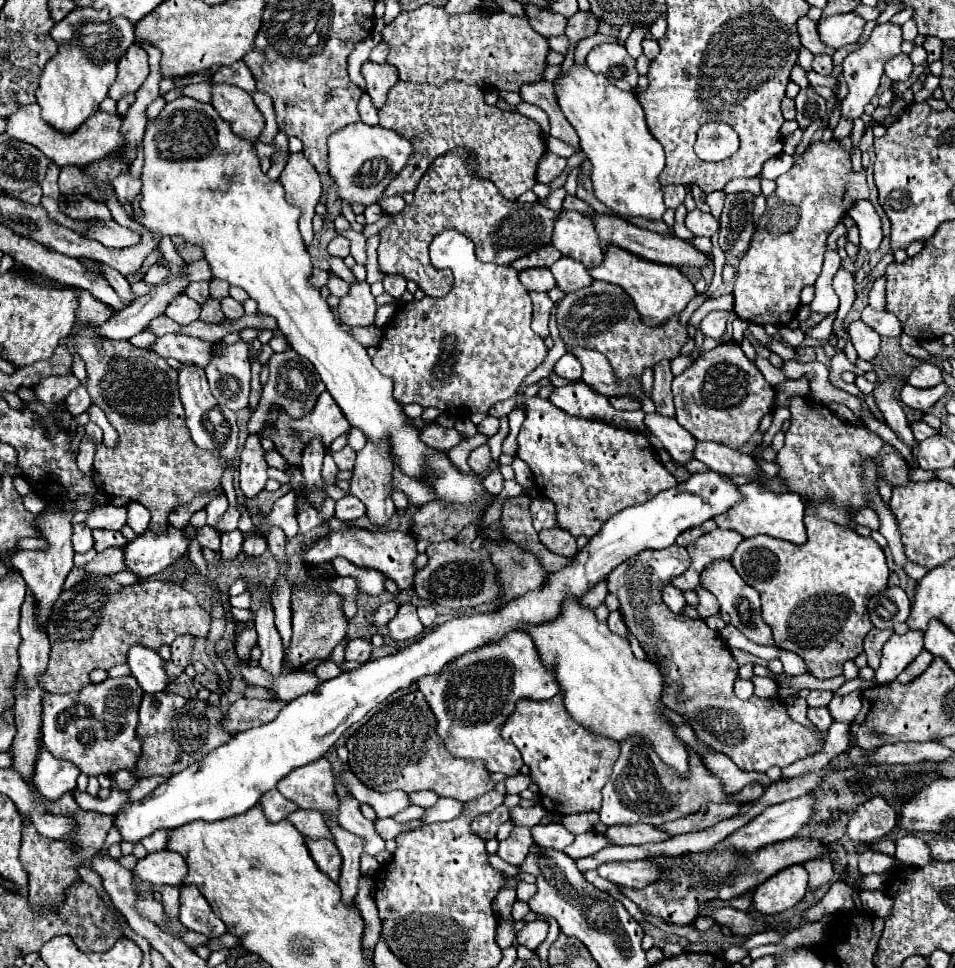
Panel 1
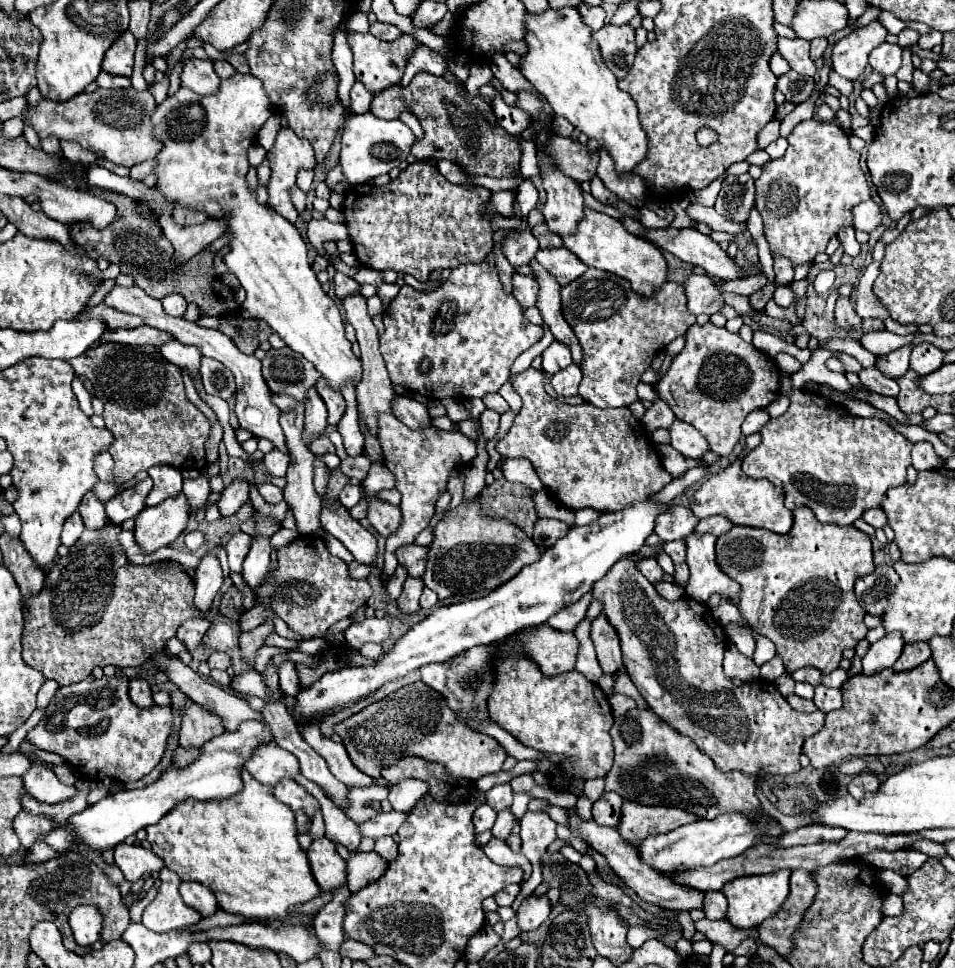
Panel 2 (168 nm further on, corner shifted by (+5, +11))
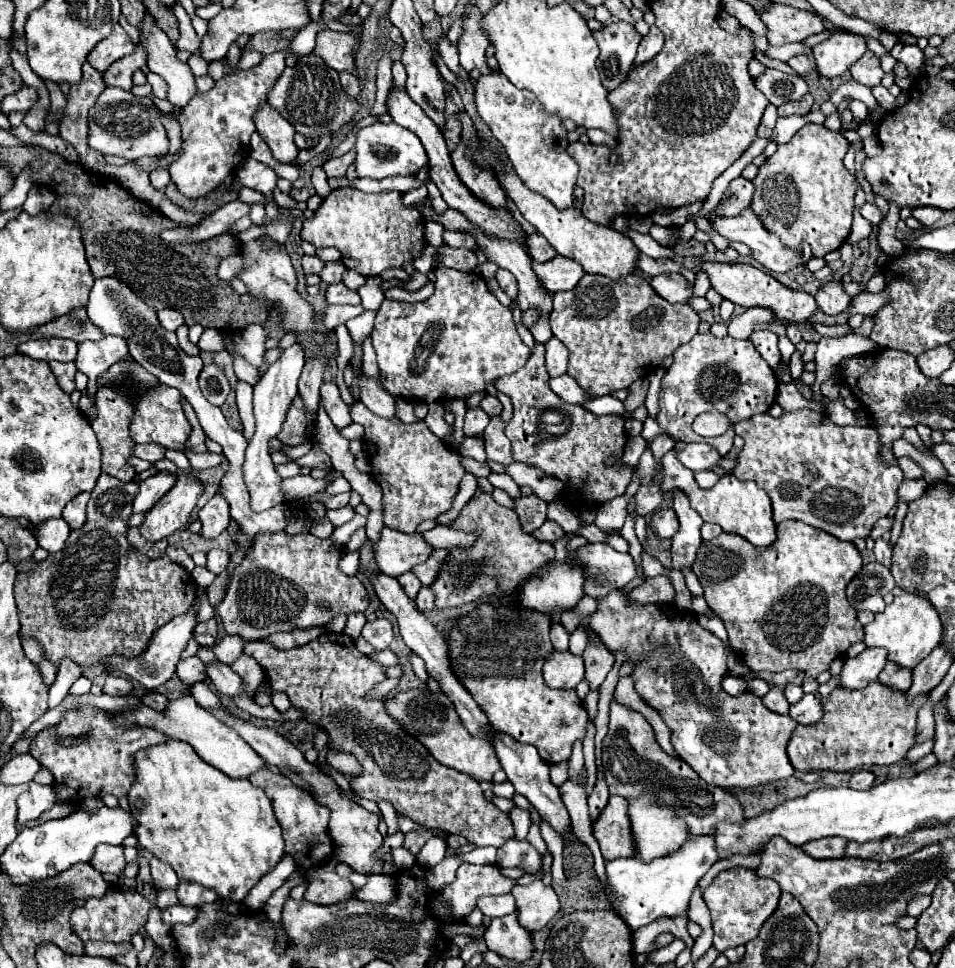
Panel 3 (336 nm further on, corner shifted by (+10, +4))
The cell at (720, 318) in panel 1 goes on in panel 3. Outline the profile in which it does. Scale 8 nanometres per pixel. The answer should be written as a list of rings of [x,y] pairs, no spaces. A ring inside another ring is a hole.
[[[659,274],[651,278],[651,288],[665,300],[673,304],[687,304],[693,288],[681,274]]]

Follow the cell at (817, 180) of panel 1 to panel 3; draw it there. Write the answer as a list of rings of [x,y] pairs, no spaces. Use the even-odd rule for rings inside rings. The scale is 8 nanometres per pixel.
[[[807,124],[791,142],[777,146],[777,152],[759,168],[753,180],[755,196],[751,208],[785,246],[801,250],[801,242],[805,240],[811,244],[813,254],[823,258],[847,240],[855,210],[853,198],[859,188],[857,180],[843,166],[847,150],[849,142],[841,132]]]

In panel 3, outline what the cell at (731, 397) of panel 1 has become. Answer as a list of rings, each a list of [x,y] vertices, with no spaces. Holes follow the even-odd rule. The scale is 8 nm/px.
[[[711,332],[695,334],[691,342],[675,350],[673,358],[675,358],[673,364],[661,382],[661,404],[659,404],[661,412],[657,416],[657,422],[661,428],[673,434],[675,440],[707,442],[713,448],[717,448],[721,456],[725,456],[733,446],[735,436],[733,428],[719,438],[703,438],[693,432],[691,422],[701,412],[707,412],[711,408],[717,408],[719,412],[727,414],[731,422],[739,422],[755,414],[767,412],[775,402],[777,394],[775,372],[759,356],[751,340],[735,340],[731,336],[715,338]]]

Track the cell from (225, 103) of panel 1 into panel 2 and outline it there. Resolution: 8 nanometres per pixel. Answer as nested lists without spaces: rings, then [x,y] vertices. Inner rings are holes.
[[[190,59],[184,63],[182,69],[182,87],[192,89],[194,93],[202,93],[202,95],[210,95],[210,93],[218,93],[220,89],[220,77],[216,75],[212,61],[210,59]]]

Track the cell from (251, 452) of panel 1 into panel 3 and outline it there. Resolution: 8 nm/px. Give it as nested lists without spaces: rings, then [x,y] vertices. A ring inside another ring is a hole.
[[[221,496],[211,498],[199,510],[199,522],[203,524],[199,536],[207,538],[207,540],[217,538],[229,526],[229,520],[231,520],[231,516],[229,516],[229,504],[225,504],[225,500],[221,500]]]

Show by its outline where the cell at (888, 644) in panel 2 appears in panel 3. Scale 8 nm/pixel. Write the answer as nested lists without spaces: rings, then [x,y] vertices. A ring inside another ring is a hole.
[[[865,648],[859,656],[845,660],[843,670],[839,672],[839,686],[849,690],[865,688],[869,682],[877,680],[885,662],[887,656],[881,648]]]

